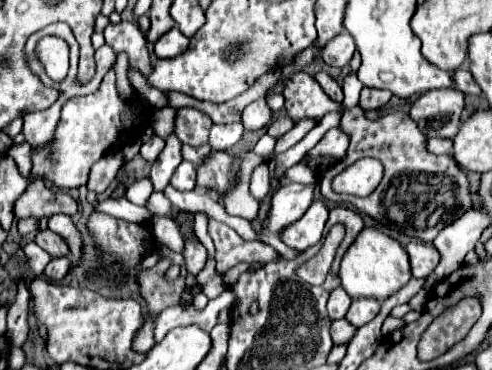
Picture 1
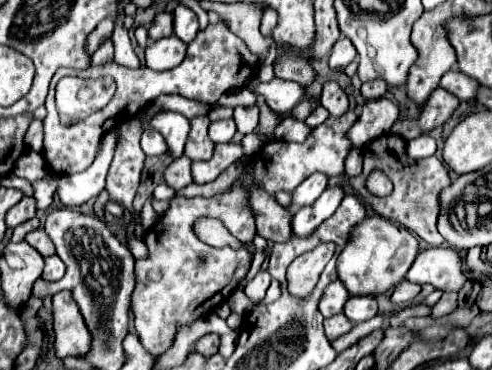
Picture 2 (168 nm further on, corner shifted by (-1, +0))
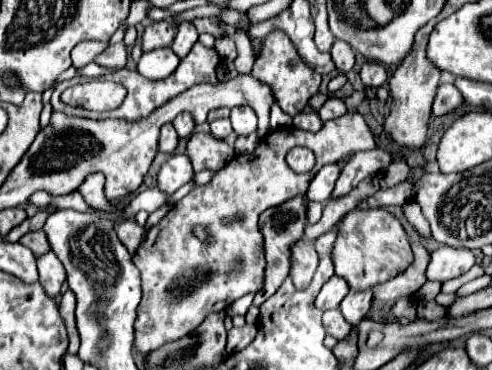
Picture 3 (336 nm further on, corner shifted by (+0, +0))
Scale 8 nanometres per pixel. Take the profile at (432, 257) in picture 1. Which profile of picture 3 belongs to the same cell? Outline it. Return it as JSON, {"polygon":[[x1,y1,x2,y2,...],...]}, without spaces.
{"polygon":[[442,245,432,251,430,265,426,269,426,277,430,281,450,281,466,273,476,263,476,257,470,249,456,249]]}

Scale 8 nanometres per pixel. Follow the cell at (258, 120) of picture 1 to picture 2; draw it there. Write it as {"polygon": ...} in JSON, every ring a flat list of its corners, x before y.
{"polygon":[[255,105,253,107,235,107,233,119,237,123,237,131,247,135,247,133,255,131,259,125,259,109]]}

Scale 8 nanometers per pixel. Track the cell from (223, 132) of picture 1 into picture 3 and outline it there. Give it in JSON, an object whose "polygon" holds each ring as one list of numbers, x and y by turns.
{"polygon":[[216,119,210,123,210,133,216,137,216,139,226,139,230,133,232,133,232,125,230,125,230,119]]}

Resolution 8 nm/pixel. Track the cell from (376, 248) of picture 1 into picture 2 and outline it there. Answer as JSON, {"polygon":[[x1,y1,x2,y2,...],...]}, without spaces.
{"polygon":[[373,215,363,219,351,231,349,243,337,257,337,273,351,295,381,295,405,279,405,273,409,271,417,253,419,245,413,233,379,215]]}

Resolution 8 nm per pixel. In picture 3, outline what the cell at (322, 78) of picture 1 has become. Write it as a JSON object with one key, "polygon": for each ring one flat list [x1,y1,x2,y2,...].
{"polygon":[[330,97,330,99,322,105,322,109,320,109,318,113,320,113,322,121,338,119,340,115,344,115,344,113,346,113,346,105,344,105,344,101,342,101,342,99,338,99,338,97]]}

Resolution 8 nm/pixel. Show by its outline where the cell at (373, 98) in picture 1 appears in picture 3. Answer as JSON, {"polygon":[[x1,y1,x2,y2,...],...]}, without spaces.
{"polygon":[[368,61,362,65,360,77,366,87,380,87,386,81,386,69,384,69,384,65,376,65,376,63]]}

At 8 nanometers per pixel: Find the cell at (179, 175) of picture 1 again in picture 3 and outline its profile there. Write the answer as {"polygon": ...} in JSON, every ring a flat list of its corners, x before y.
{"polygon":[[172,155,158,173,158,189,164,191,166,195,172,195,182,185,192,181,192,177,194,177,194,171,192,171,192,163,188,161,188,157]]}

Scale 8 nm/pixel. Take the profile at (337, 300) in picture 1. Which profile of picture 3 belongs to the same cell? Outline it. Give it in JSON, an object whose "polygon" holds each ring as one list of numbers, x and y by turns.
{"polygon":[[334,275,328,283,324,283,322,291,316,297,316,307,326,311,326,309,336,309,340,305,340,301,348,295,350,287,344,279,340,279,338,275]]}

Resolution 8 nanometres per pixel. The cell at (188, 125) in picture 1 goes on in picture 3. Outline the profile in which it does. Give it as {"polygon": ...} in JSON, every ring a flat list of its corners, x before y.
{"polygon":[[192,133,192,137,188,139,186,155,192,161,194,171,198,173,204,169,210,169,210,171,222,169,228,161,232,161,236,153,226,141,220,141,210,133]]}

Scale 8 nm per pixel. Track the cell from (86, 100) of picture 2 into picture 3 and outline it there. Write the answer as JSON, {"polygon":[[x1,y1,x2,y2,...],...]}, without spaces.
{"polygon":[[92,79,82,85,68,87,62,93,62,101,78,105,90,111,110,111,122,105,126,89,120,83,106,83,104,79]]}

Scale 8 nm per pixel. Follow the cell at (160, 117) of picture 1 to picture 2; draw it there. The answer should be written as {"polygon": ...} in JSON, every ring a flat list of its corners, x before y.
{"polygon":[[255,94,257,99,257,105,260,110,259,129,263,135,265,135,265,141,271,141,273,139,273,133,277,129,277,125,283,121,281,117,277,117,265,102,265,99]]}

